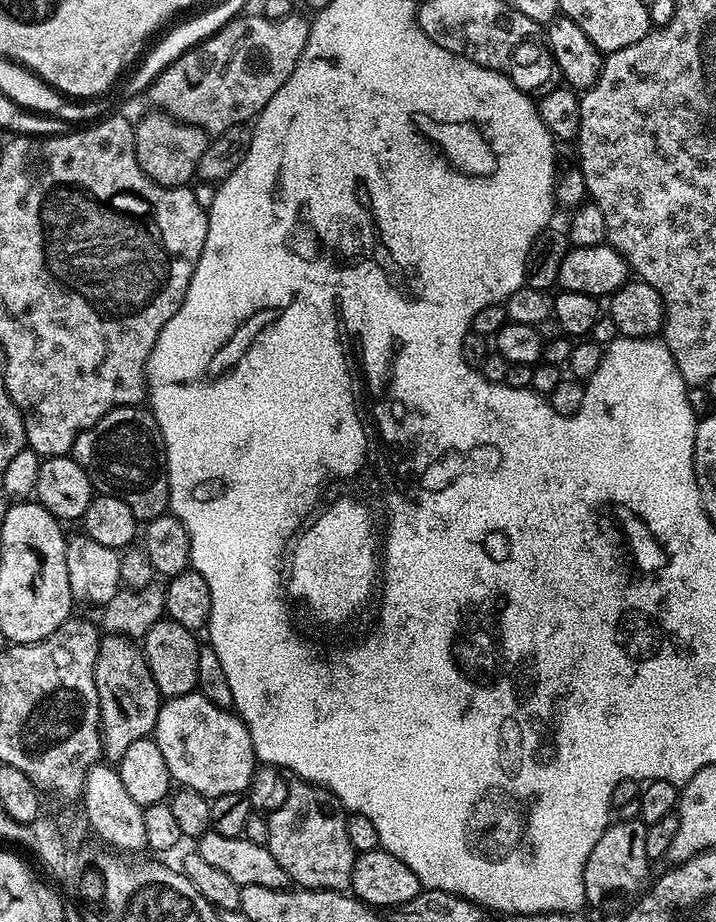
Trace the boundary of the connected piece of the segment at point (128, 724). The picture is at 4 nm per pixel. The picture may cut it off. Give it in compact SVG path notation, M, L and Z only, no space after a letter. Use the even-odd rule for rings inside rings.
M105 635L96 659L96 685L100 699L102 752L109 761L119 762L133 742L155 733L160 713L162 697L143 647L135 639L126 636Z

